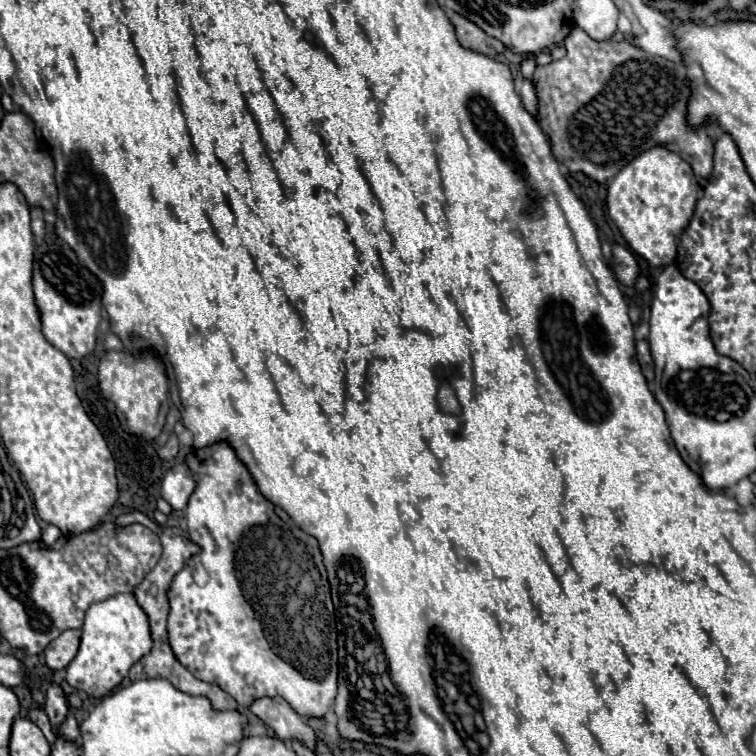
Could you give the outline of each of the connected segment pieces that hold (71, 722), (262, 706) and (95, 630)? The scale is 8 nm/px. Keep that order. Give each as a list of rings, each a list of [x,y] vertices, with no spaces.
[[[67,716],[65,722],[59,726],[59,736],[69,740],[69,742],[77,742],[79,740],[79,724],[75,720],[75,716]]]
[[[279,696],[275,698],[261,698],[251,704],[251,712],[259,716],[267,726],[275,730],[275,734],[283,742],[297,740],[309,750],[315,752],[317,736],[309,724],[303,722],[303,718]]]
[[[115,594],[103,602],[95,602],[85,612],[81,646],[77,656],[67,666],[67,682],[89,696],[107,696],[123,682],[129,668],[139,662],[151,650],[151,646],[153,640],[147,614],[141,610],[133,594]]]

